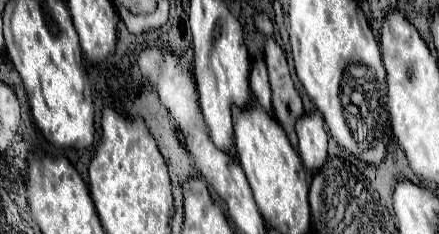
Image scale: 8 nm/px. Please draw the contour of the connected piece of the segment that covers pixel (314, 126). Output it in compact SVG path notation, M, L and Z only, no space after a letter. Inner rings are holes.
M320 113L304 115L296 123L296 135L298 135L298 155L306 169L320 169L326 161L326 145L328 145L328 133L324 129L324 121Z

